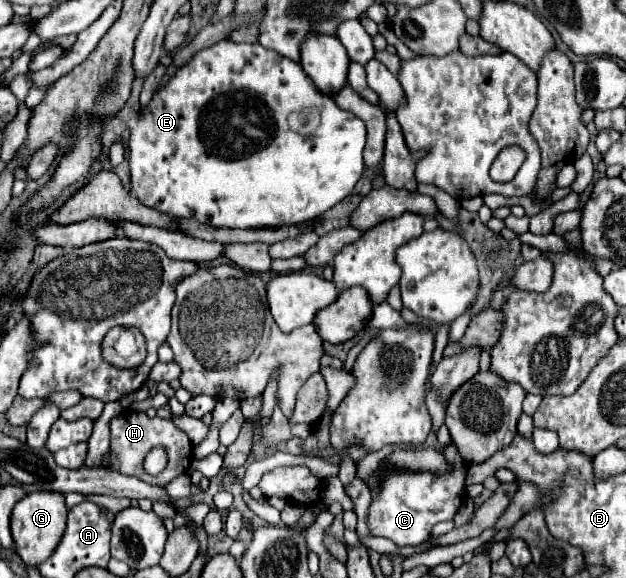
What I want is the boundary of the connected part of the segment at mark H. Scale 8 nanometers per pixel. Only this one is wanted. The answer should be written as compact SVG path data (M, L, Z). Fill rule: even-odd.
M122 411L118 417L110 421L110 465L108 469L118 471L128 477L142 479L150 485L168 485L178 475L186 473L190 463L192 463L192 441L170 419L160 419L160 417L150 419L146 413L140 413L140 411ZM154 447L164 447L168 455L168 463L158 475L150 475L144 471L144 459Z

